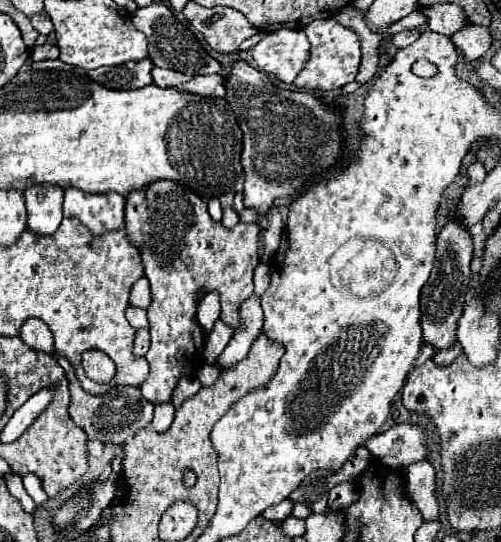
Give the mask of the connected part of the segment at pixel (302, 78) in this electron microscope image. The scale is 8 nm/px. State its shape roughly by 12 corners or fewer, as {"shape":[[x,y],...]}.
{"shape":[[333,17],[305,27],[311,61],[297,87],[353,81],[359,35]]}

